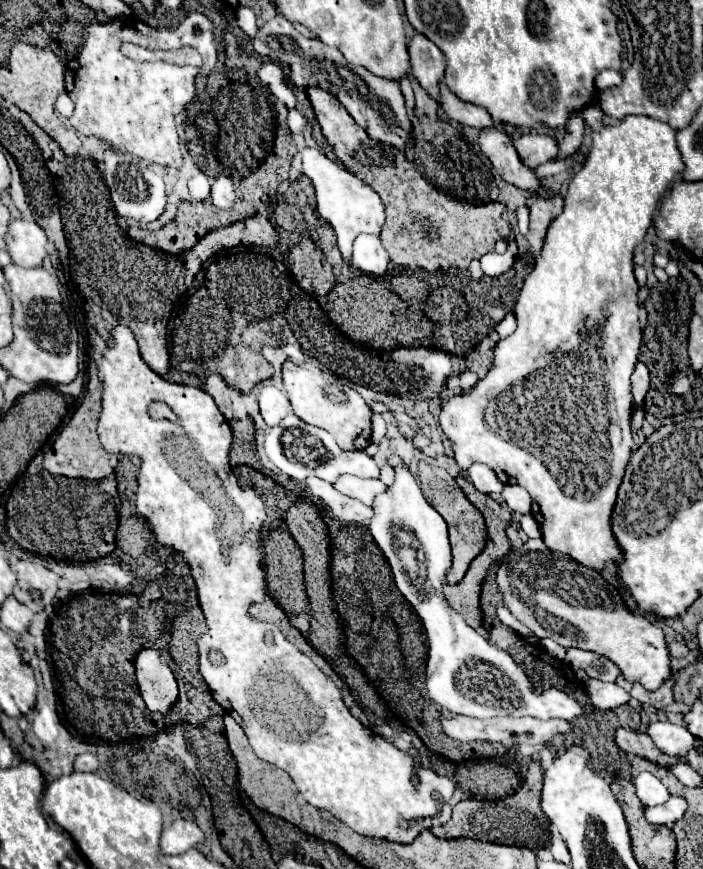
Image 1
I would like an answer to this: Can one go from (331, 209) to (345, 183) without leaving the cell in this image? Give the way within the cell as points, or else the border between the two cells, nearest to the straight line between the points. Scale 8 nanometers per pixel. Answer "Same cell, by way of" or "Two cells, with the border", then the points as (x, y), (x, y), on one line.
Same cell, by way of (338, 196)

